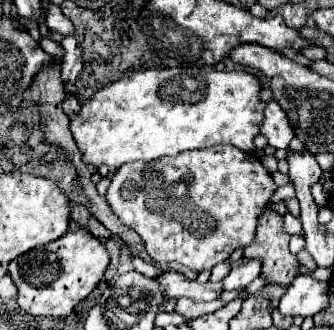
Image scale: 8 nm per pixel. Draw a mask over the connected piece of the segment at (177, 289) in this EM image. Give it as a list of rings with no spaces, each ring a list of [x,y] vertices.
[[[163,272],[155,280],[159,282],[159,288],[165,292],[165,298],[171,298],[171,300],[189,298],[189,300],[197,300],[197,302],[209,302],[221,294],[221,282],[197,284],[197,282],[187,280],[179,272]]]

